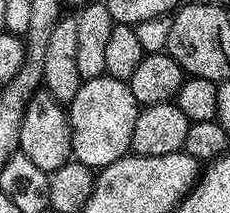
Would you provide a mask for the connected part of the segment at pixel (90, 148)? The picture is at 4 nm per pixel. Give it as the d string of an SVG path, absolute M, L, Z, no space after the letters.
M104 76L82 82L77 88L77 96L73 96L69 104L74 161L92 168L102 168L128 157L133 140L133 124L137 124L140 109L130 85L122 78Z

